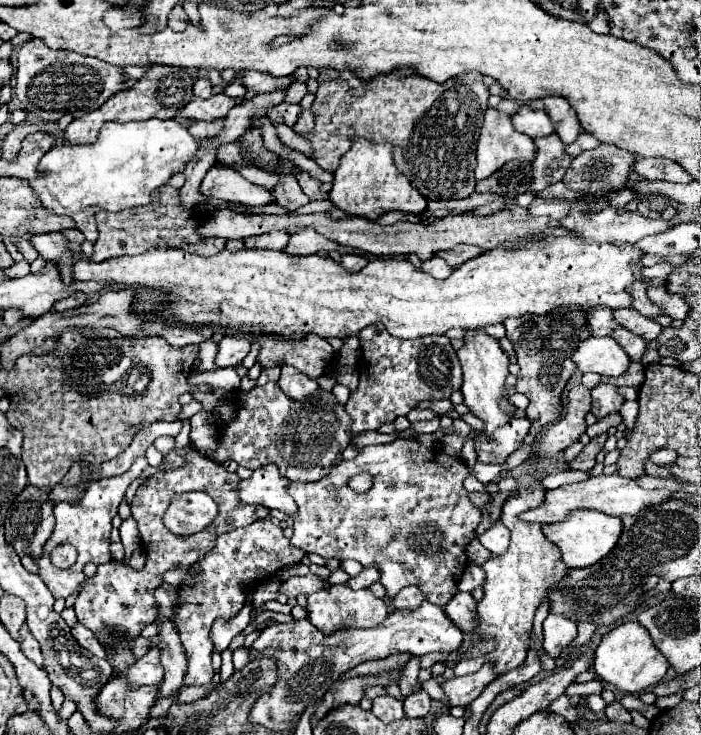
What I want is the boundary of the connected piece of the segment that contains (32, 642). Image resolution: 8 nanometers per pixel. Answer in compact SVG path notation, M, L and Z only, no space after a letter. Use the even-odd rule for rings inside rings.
M27 625L21 627L21 651L25 653L27 659L31 659L33 663L37 663L37 667L43 667L43 657L41 657L41 649L37 639L29 633Z

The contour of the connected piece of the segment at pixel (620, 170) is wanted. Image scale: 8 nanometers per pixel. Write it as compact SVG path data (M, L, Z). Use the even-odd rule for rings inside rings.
M599 145L591 151L579 153L565 171L563 181L569 189L581 191L583 197L591 197L593 193L603 193L607 189L621 189L635 159L635 155L629 155L619 147Z

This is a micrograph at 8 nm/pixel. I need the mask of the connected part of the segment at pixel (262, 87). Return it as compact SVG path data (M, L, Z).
M245 71L245 75L239 77L239 81L247 87L247 91L251 95L271 93L271 91L287 87L291 83L287 77L273 77L269 73L259 73L259 71Z

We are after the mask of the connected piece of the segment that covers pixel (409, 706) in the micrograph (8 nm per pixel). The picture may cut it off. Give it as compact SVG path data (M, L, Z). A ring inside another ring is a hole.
M421 689L421 691L411 693L403 701L403 705L405 705L405 715L407 717L425 717L427 711L429 711L429 707L431 707L431 697L429 697L427 691Z

